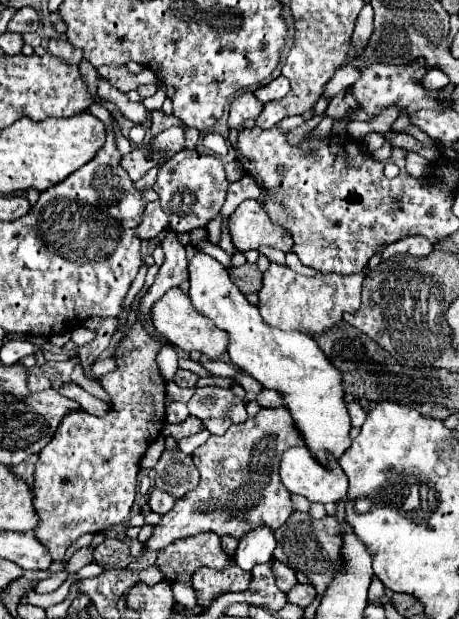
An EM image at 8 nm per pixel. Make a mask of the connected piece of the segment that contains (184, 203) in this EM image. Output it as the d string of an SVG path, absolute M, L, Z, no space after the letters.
M182 149L160 167L154 185L162 209L166 209L166 213L170 215L170 227L182 233L188 233L196 227L206 227L206 223L220 213L226 199L226 189L228 181L222 161L214 155L200 155L198 151L188 149Z

